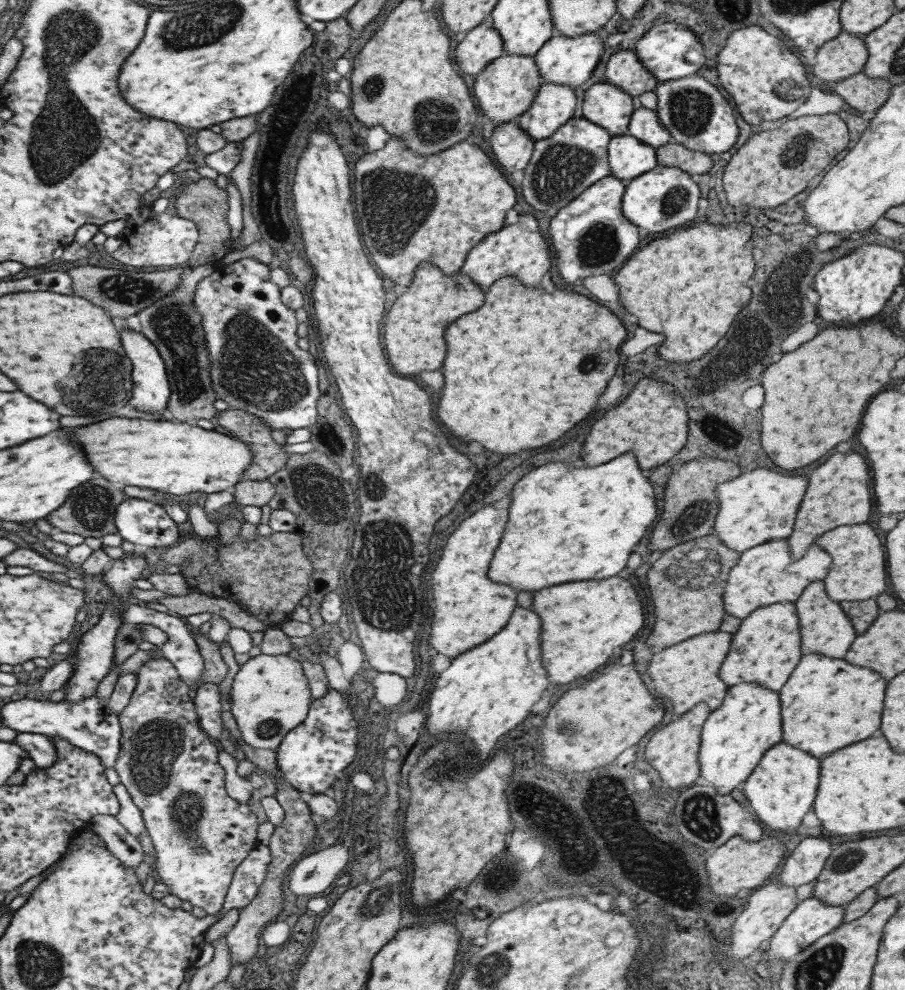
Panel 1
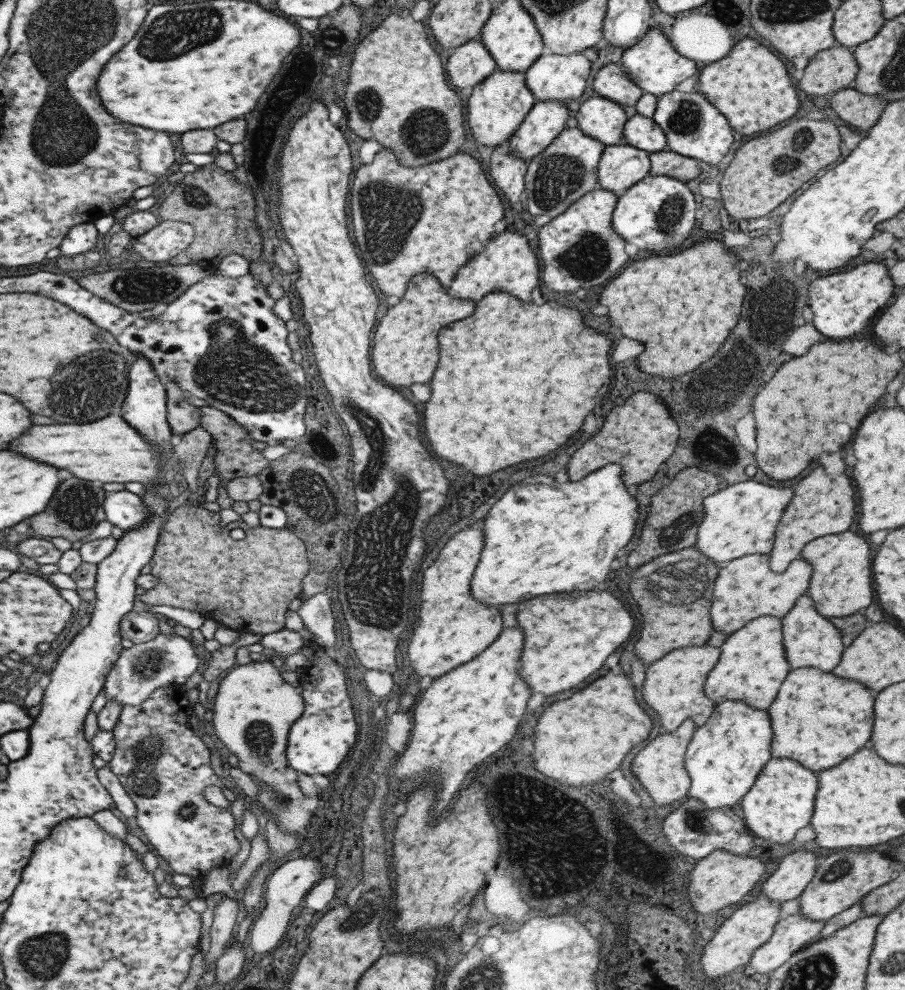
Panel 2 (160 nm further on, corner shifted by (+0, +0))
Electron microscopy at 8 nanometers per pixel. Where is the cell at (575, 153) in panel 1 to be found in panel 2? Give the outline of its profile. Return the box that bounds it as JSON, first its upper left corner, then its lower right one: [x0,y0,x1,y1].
[524,127,604,218]

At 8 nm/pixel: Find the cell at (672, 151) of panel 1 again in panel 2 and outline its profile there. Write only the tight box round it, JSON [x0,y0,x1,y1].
[648,150,699,181]

